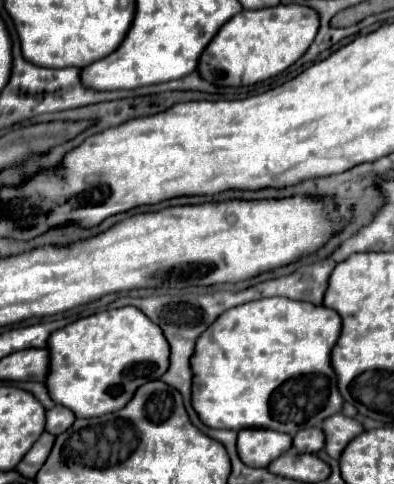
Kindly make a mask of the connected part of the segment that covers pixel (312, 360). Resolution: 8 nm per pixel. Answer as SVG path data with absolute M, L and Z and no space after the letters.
M261 298L227 310L211 328L207 328L191 356L193 376L193 408L201 422L211 428L243 430L271 428L295 434L299 428L321 426L321 422L341 412L343 398L337 390L337 378L331 368L331 348L341 334L341 316L311 302L295 302L289 298Z

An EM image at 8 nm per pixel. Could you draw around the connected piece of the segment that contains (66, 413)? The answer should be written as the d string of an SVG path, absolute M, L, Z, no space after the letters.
M53 406L45 412L45 432L59 436L59 432L65 432L75 422L75 414L67 408Z

